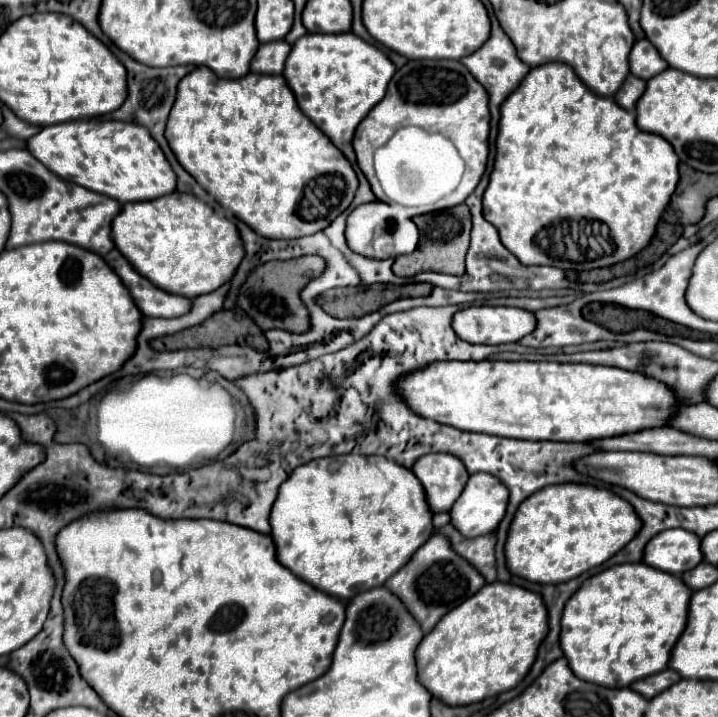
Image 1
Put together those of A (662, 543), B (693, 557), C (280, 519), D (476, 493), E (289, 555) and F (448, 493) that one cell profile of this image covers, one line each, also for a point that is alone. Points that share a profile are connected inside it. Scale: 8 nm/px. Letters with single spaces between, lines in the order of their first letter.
A B
C E
D
F

